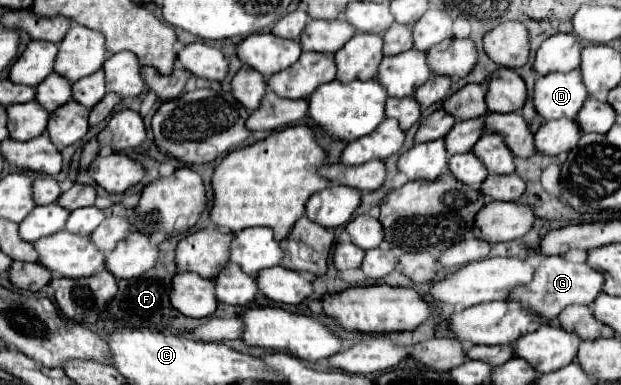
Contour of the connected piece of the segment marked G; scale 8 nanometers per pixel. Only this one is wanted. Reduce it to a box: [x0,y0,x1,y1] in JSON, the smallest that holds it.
[511,256,605,324]

